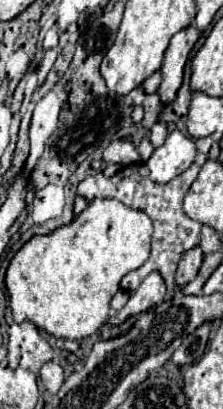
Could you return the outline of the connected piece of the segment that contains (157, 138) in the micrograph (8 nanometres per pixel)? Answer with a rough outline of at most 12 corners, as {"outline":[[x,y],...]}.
{"outline":[[163,121],[155,123],[149,135],[153,147],[163,145],[168,132]]}

